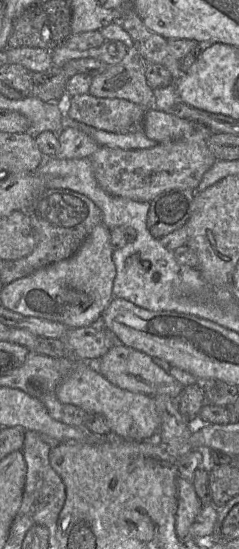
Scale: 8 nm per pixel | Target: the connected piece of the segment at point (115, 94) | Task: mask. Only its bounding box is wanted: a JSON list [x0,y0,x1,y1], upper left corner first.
[88,43,153,108]

